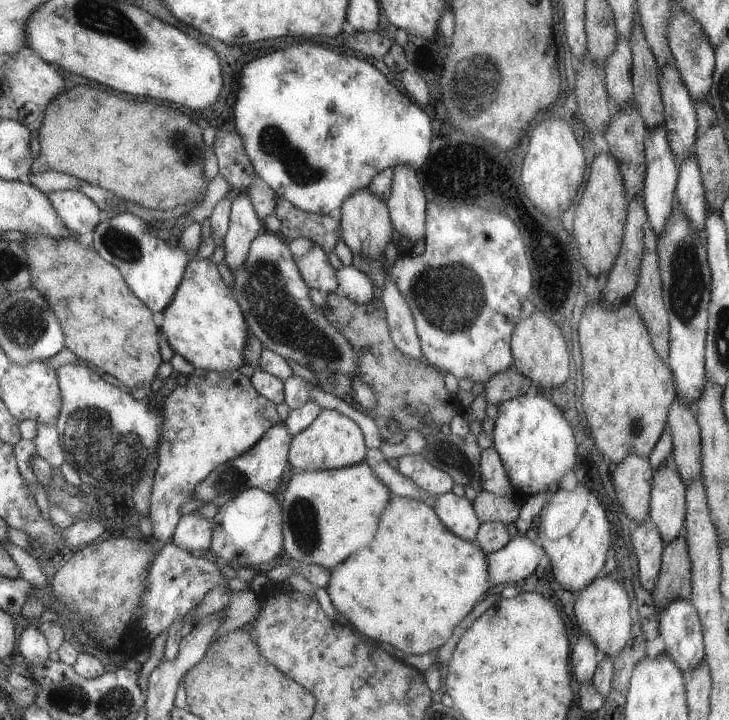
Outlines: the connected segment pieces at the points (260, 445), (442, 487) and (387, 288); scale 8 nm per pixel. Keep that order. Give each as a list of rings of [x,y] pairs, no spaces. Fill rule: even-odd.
[[[281,422],[268,428],[263,438],[249,450],[221,463],[212,470],[211,474],[201,480],[193,491],[193,500],[201,500],[203,503],[211,502],[219,508],[249,487],[257,487],[263,492],[272,493],[278,486],[281,472],[288,462],[288,448],[291,442],[292,436]]]
[[[421,454],[403,455],[396,459],[396,470],[409,477],[421,490],[430,495],[443,495],[451,490],[455,482],[451,482],[449,473],[435,468]]]
[[[384,273],[382,292],[380,301],[385,309],[386,325],[394,344],[405,356],[423,359],[409,305],[387,273]]]

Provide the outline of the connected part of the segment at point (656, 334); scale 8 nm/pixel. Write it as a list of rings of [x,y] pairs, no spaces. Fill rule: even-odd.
[[[645,226],[643,230],[643,256],[640,264],[640,280],[631,294],[630,304],[639,313],[648,327],[652,347],[656,355],[664,362],[667,356],[667,314],[662,296],[662,284],[659,280],[660,268],[657,268],[655,254],[655,233]]]

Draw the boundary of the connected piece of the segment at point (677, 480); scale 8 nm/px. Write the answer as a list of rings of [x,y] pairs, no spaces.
[[[672,464],[659,467],[651,480],[649,519],[657,527],[664,544],[671,543],[684,525],[683,490],[686,486]]]

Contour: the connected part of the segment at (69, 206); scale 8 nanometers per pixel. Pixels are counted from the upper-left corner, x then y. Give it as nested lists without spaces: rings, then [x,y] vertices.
[[[55,191],[49,198],[57,209],[61,222],[77,236],[92,232],[93,227],[102,219],[101,210],[97,205],[79,191]]]

